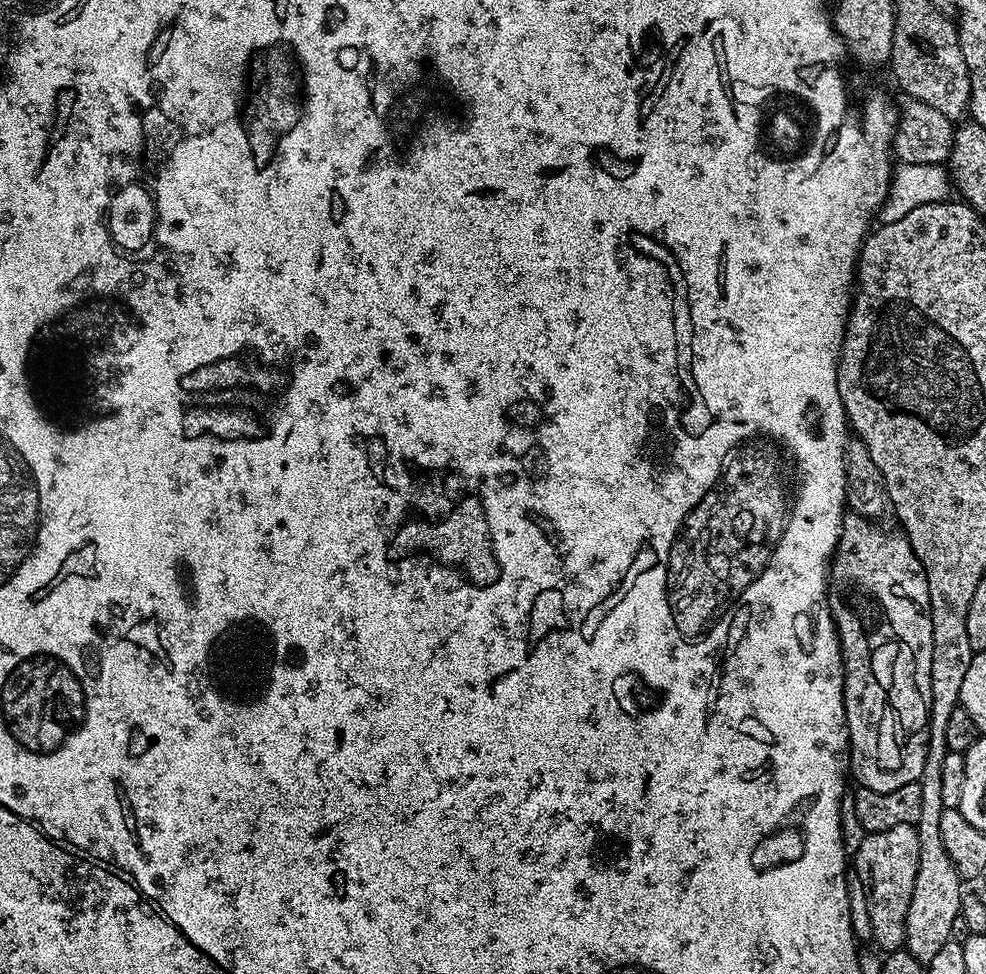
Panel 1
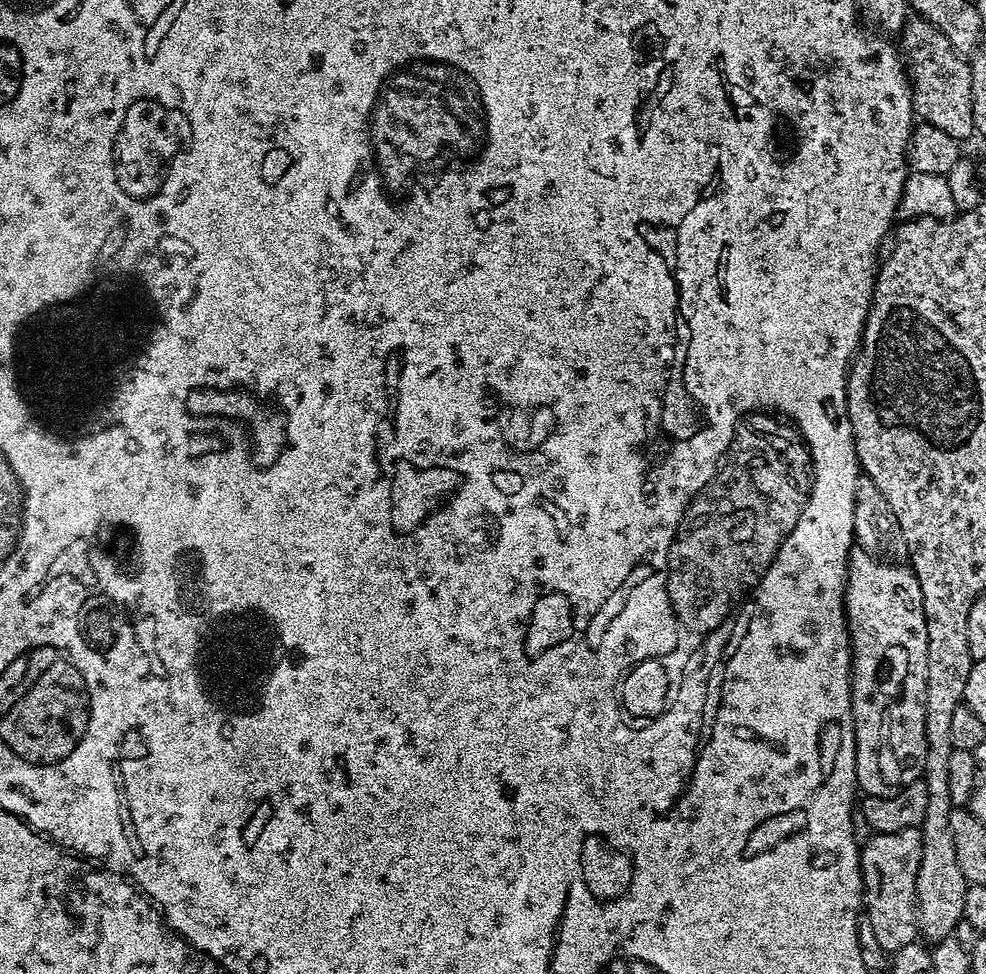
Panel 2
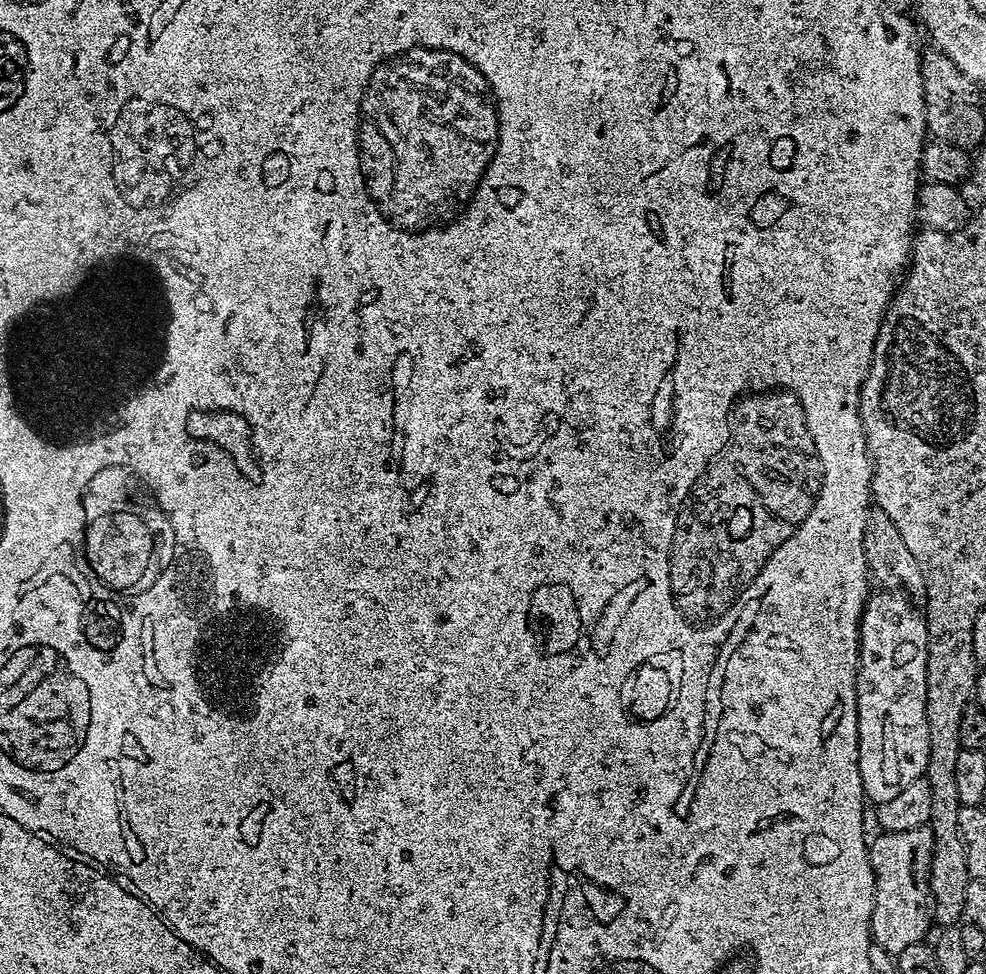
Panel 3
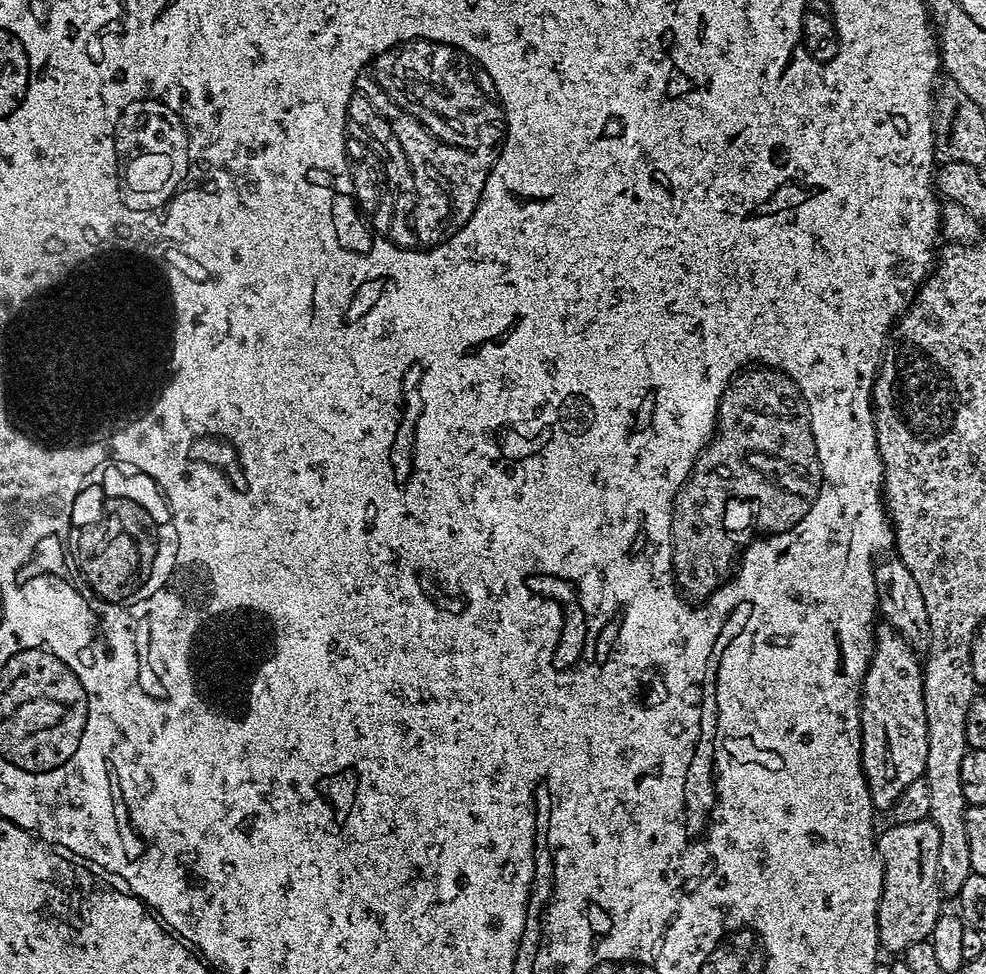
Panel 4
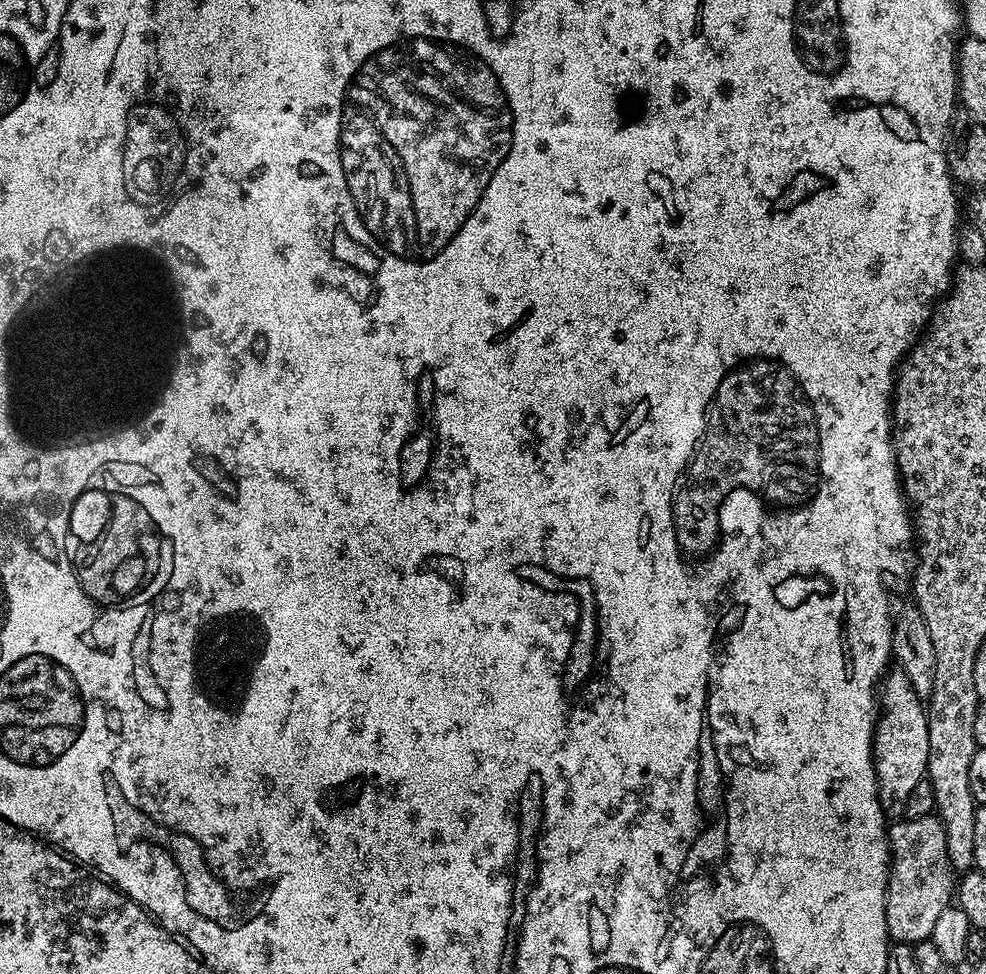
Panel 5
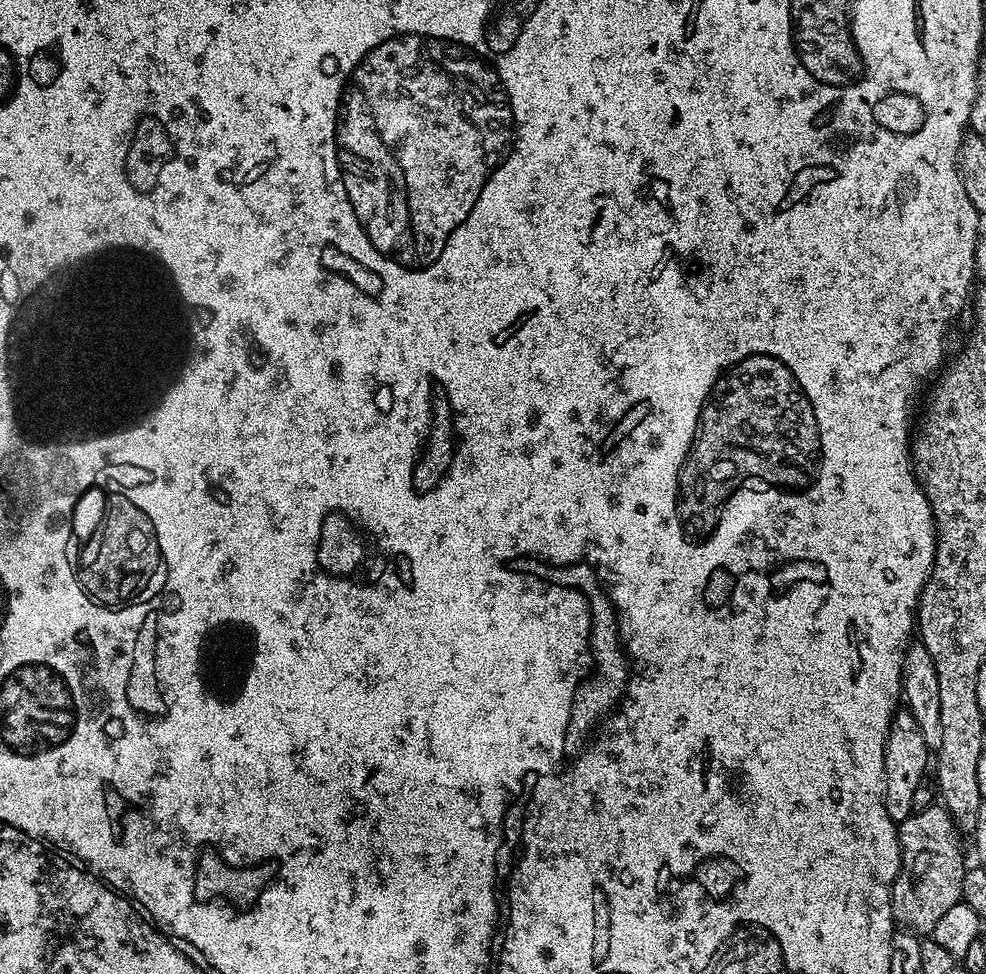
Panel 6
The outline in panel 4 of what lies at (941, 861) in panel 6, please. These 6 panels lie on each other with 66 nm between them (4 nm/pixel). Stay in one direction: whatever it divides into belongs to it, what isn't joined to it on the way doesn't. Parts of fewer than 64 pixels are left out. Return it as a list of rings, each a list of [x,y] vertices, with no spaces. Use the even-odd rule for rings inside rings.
[[[933,820],[906,822],[905,824],[889,823],[885,832],[879,833],[876,849],[880,851],[880,860],[884,863],[884,881],[882,898],[878,902],[878,938],[880,947],[885,953],[903,954],[914,942],[922,942],[931,937],[934,922],[942,914],[940,908],[940,867],[938,866],[938,826]]]

